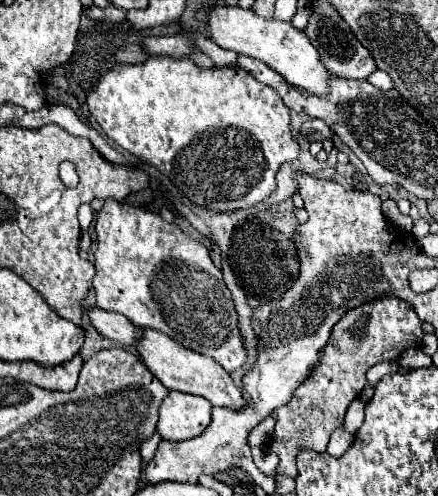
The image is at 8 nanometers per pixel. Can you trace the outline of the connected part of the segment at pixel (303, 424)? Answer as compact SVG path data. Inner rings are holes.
M384 293L382 297L350 309L332 329L330 343L324 349L324 361L312 371L310 379L302 383L292 399L274 411L276 429L270 451L280 457L278 473L296 477L296 455L302 449L324 451L334 429L344 425L348 405L360 397L366 385L366 371L380 361L398 359L402 351L422 345L422 323L410 303Z

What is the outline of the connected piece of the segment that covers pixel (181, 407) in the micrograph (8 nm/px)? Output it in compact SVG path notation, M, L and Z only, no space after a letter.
M170 391L158 411L156 431L166 441L186 441L210 423L212 405L202 397Z

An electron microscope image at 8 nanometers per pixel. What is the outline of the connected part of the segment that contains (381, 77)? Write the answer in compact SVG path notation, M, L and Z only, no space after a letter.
M374 71L374 73L370 73L370 75L368 75L368 81L370 81L374 87L382 89L382 91L390 91L390 89L392 89L392 79L390 79L388 73L384 73L384 71Z

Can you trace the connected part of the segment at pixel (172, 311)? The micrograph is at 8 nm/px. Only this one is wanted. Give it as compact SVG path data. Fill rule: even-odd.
M108 199L98 211L96 235L98 249L94 253L94 289L100 309L122 313L134 325L156 329L178 341L182 347L212 357L226 371L234 371L246 363L248 353L238 329L238 313L234 309L232 295L222 279L222 271L212 263L208 249L202 243L182 233L178 225L166 223L158 213L130 203L118 203L114 199Z

